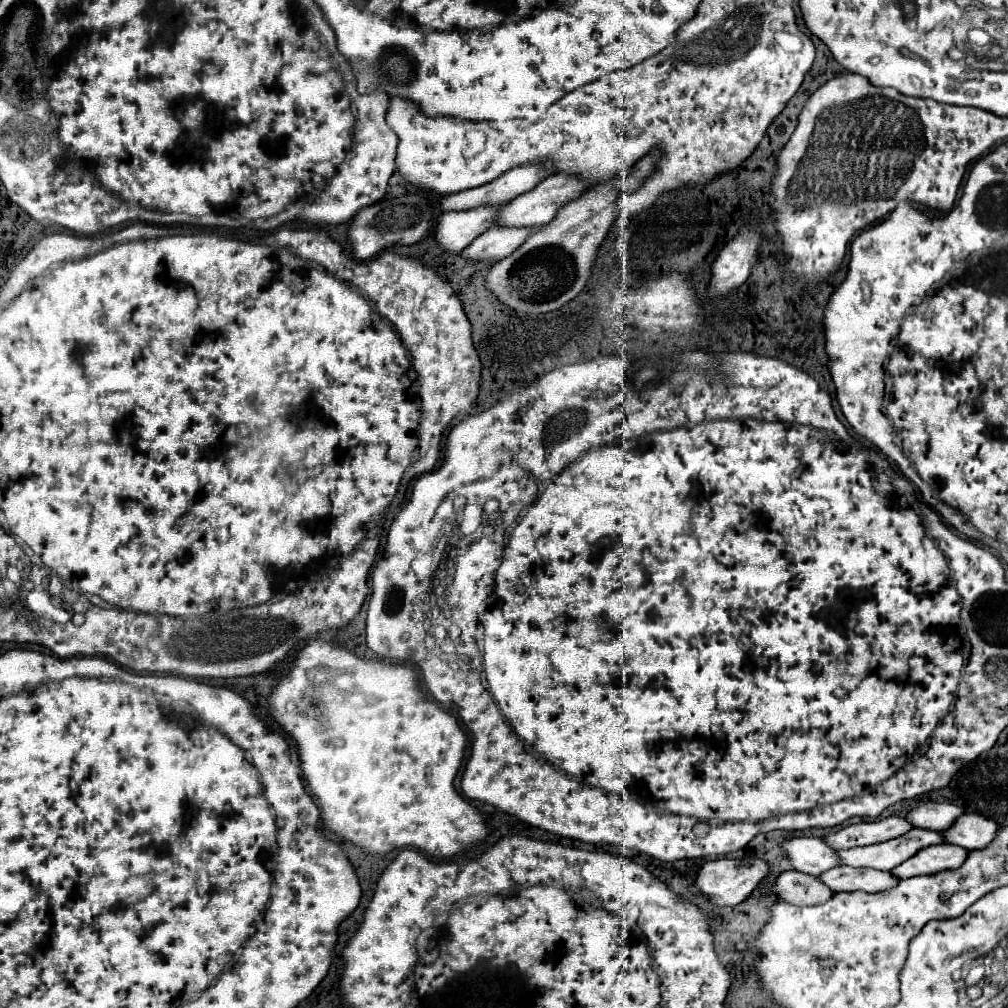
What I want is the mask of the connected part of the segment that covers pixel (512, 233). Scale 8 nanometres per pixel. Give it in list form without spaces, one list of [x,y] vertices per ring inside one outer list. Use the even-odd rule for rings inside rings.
[[[491,227],[483,235],[479,235],[469,247],[461,251],[467,259],[503,259],[511,255],[521,243],[525,243],[525,237],[529,237],[533,231],[539,231],[541,227]]]

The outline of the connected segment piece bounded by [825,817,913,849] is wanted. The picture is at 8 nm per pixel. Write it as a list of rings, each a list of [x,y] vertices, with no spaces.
[[[885,817],[879,821],[863,821],[849,825],[825,837],[833,849],[851,849],[857,845],[875,845],[905,835],[913,825],[905,817]]]

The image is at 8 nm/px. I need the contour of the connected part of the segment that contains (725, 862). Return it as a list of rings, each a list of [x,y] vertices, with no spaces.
[[[715,859],[707,861],[695,885],[719,907],[739,905],[767,877],[769,867],[763,859]]]

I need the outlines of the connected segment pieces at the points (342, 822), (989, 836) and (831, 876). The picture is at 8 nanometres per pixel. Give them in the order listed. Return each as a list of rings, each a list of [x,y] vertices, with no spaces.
[[[311,641],[307,647],[303,647],[295,661],[293,667],[289,669],[289,673],[277,683],[276,687],[269,695],[269,713],[279,728],[290,739],[299,754],[301,761],[301,769],[303,769],[303,778],[307,784],[307,788],[321,811],[321,827],[325,831],[333,831],[339,837],[345,837],[349,841],[353,841],[355,845],[359,845],[363,851],[369,853],[389,853],[393,849],[401,849],[401,847],[413,847],[427,853],[430,857],[438,859],[452,858],[453,855],[461,853],[463,849],[467,849],[469,845],[481,841],[485,837],[485,821],[481,817],[481,813],[471,807],[465,799],[459,797],[459,793],[453,787],[453,779],[457,775],[457,769],[461,765],[461,757],[465,751],[465,743],[467,737],[463,733],[463,729],[457,725],[455,717],[451,717],[449,713],[445,713],[443,709],[439,709],[435,703],[425,701],[423,693],[417,689],[417,679],[413,669],[409,669],[407,665],[389,665],[389,663],[379,663],[379,661],[367,661],[367,659],[359,659],[355,657],[355,653],[335,647],[331,643],[325,641]]]
[[[965,813],[953,823],[953,827],[943,831],[943,835],[947,843],[961,845],[973,851],[973,849],[985,849],[989,843],[993,843],[997,831],[999,825],[993,819],[987,819],[977,813]]]
[[[835,867],[819,875],[819,879],[833,891],[885,891],[899,881],[889,871],[865,871],[865,867]]]

